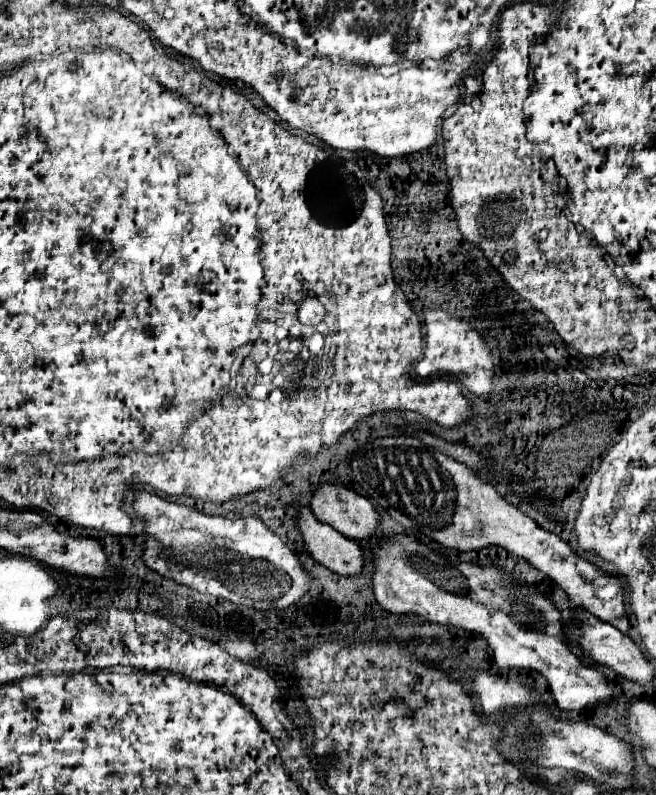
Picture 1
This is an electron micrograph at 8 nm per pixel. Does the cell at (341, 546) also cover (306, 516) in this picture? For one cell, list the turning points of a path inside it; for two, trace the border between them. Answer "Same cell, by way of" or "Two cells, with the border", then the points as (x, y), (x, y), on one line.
Same cell, by way of (321, 533)

